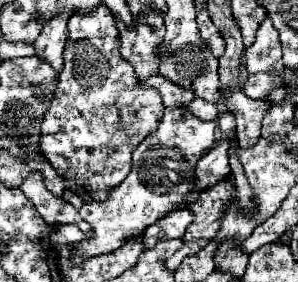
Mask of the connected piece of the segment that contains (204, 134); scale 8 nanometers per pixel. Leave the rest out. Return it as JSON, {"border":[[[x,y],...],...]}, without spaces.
{"border":[[[168,108],[164,118],[158,122],[156,132],[142,140],[134,150],[134,164],[124,182],[112,188],[106,200],[88,200],[79,209],[82,218],[92,228],[96,228],[96,238],[74,244],[70,262],[80,266],[88,258],[100,256],[102,252],[114,252],[114,248],[118,250],[122,244],[126,244],[126,240],[138,238],[154,220],[166,216],[172,210],[184,208],[196,184],[196,162],[214,144],[214,134],[216,122],[202,122],[186,108]]]}

